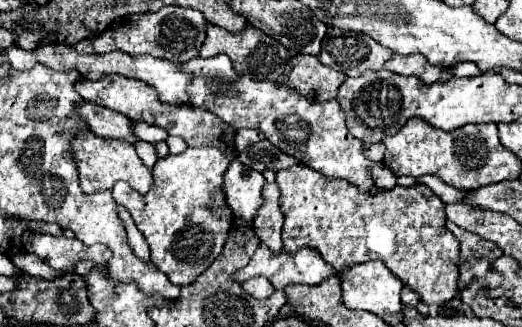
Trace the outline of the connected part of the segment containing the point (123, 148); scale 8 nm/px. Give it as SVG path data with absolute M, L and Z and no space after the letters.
M84 128L84 132L78 132L72 142L70 150L74 156L74 162L78 166L78 176L80 176L80 188L84 194L92 194L98 190L110 190L118 180L128 182L134 190L140 194L146 194L152 186L152 172L140 162L134 146L124 140L108 140L94 136L92 130Z

